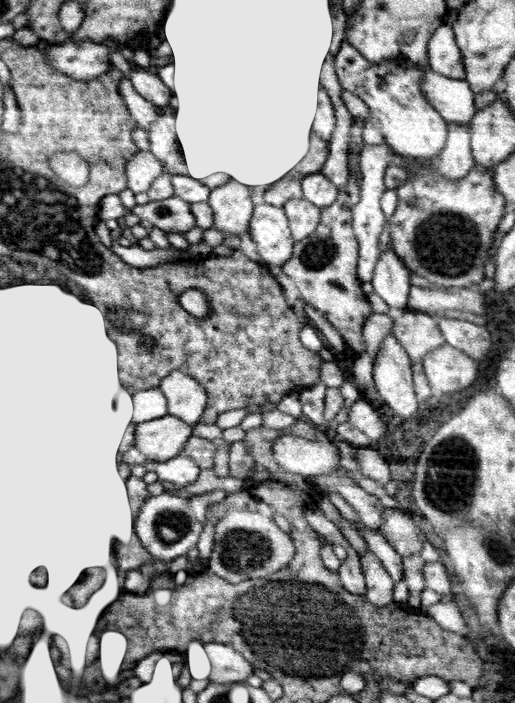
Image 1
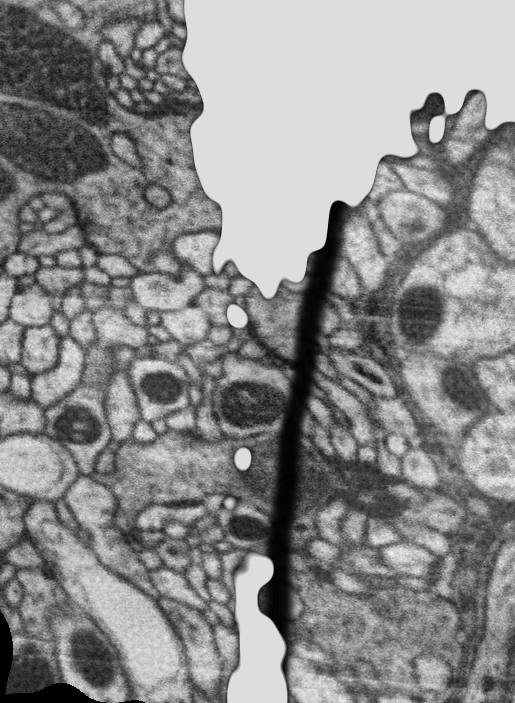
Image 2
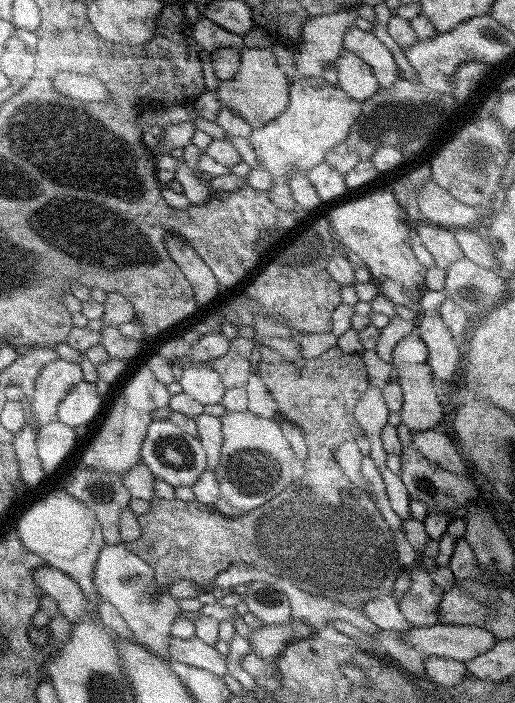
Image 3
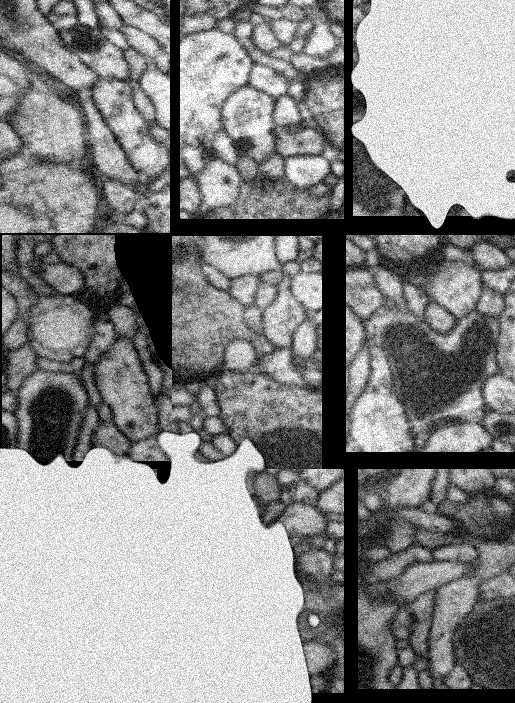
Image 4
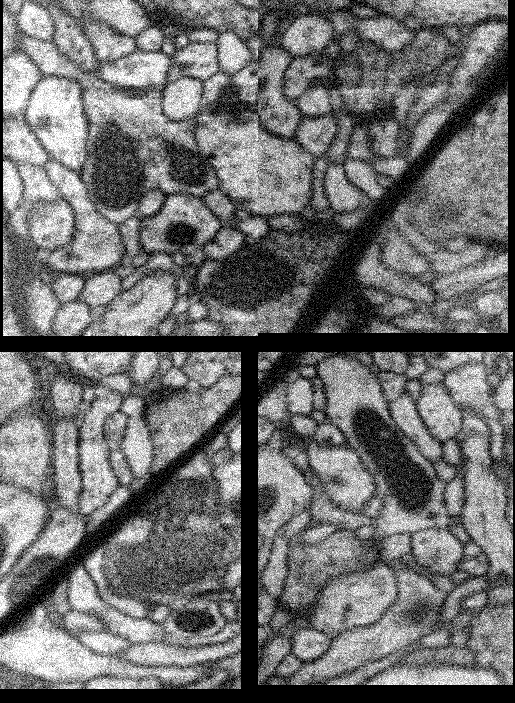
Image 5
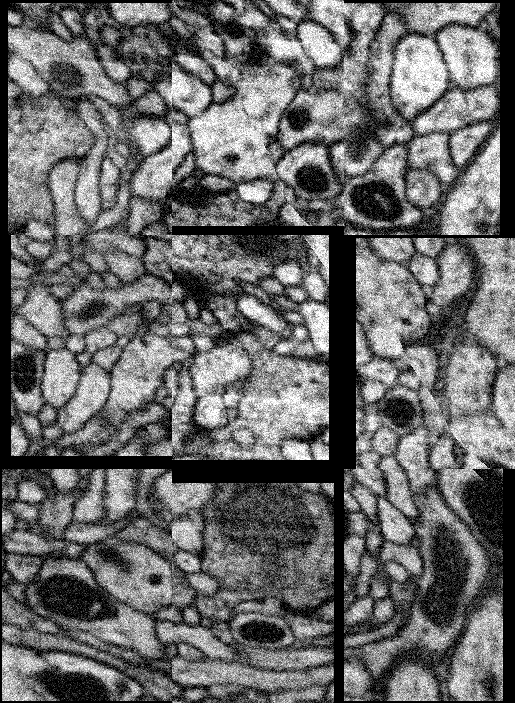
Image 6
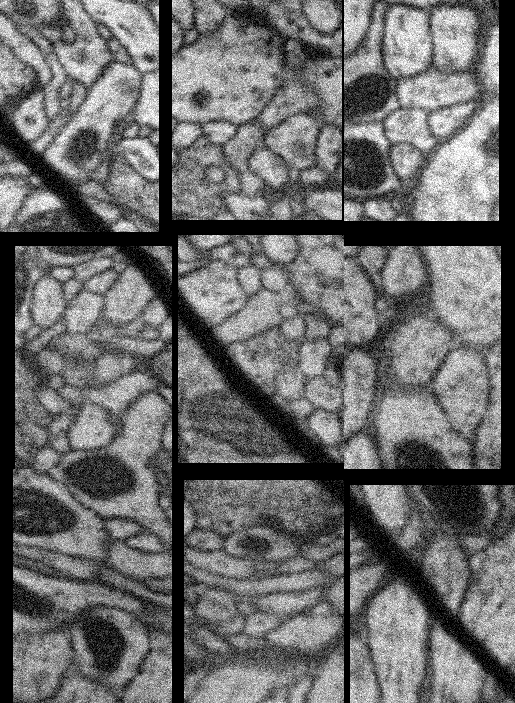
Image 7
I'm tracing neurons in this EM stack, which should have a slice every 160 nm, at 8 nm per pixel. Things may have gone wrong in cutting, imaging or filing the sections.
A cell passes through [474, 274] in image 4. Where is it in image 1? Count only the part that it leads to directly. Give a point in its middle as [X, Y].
[303, 218]

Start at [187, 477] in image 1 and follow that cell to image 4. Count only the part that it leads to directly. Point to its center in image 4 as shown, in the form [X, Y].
[313, 291]

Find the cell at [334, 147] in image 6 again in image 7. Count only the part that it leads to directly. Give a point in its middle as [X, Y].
[329, 143]

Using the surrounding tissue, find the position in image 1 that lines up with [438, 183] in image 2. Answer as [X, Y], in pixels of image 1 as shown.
[468, 332]

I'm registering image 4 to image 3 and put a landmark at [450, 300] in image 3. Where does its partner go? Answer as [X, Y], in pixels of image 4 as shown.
[128, 221]

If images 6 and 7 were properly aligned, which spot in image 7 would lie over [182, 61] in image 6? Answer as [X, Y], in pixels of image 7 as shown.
[147, 9]

